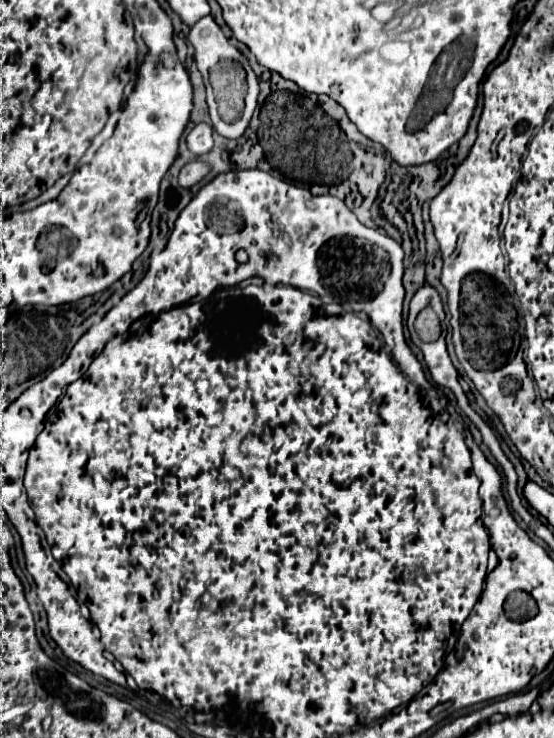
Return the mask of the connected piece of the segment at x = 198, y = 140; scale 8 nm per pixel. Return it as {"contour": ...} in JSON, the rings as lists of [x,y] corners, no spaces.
{"contour":[[[197,123],[187,135],[187,147],[193,155],[203,155],[213,147],[213,127],[207,123]]]}

